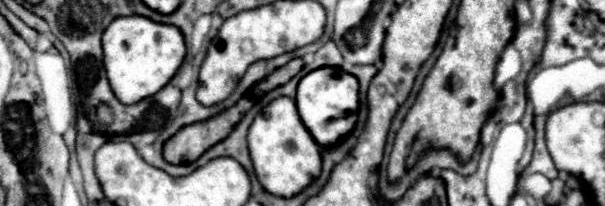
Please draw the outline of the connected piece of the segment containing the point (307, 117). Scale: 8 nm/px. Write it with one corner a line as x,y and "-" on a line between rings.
318,68
310,74
306,74
298,84
298,96
296,106
300,112
300,118
312,138
324,146
336,146
342,142
356,124
356,112
358,112
358,82
352,74
340,70
340,68

